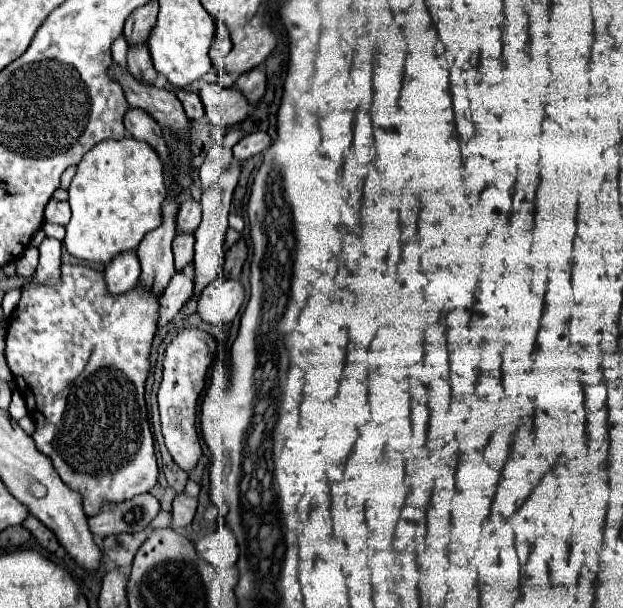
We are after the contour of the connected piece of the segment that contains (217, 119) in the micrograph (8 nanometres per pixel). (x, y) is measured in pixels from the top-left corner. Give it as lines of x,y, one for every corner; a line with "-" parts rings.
206,83
198,91
198,95
202,99
208,121
220,131
242,123
250,111
250,103
246,101
246,97
232,87
224,89
218,83

